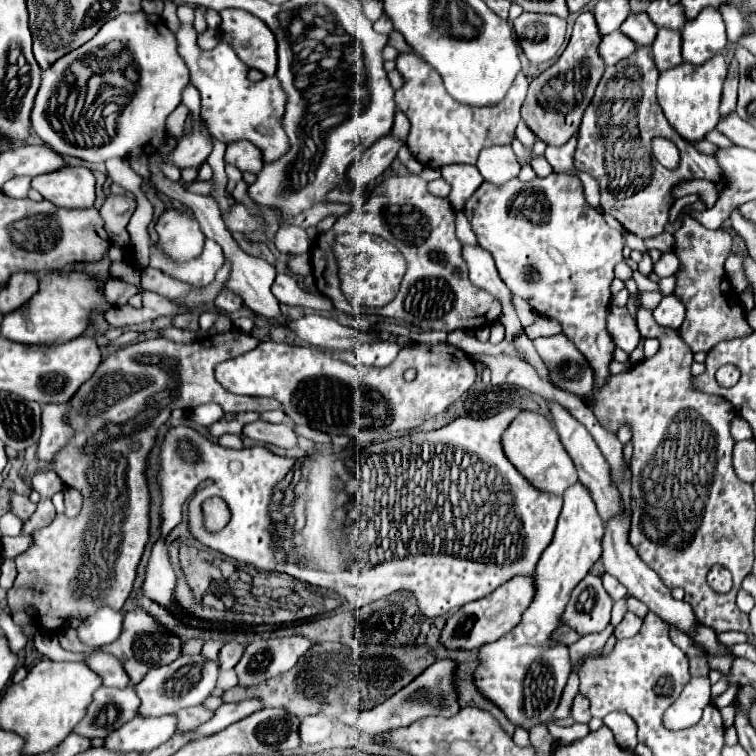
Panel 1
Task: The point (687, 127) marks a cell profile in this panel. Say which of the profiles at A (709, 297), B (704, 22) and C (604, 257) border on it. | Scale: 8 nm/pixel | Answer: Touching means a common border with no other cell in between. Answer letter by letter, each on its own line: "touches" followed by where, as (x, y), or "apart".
A: apart
B: touches (703, 62)
C: apart

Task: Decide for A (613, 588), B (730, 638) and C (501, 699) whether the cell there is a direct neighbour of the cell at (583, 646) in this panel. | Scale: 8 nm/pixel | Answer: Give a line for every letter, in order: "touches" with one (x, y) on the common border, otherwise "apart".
A: apart
B: apart
C: touches (570, 655)

